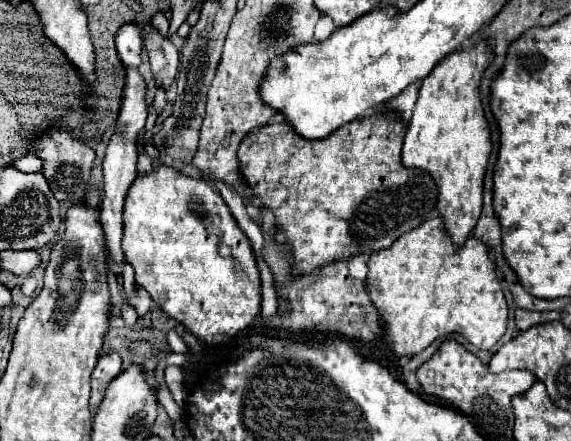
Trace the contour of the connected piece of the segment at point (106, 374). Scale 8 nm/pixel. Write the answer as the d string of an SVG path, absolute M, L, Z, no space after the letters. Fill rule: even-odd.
M109 352L105 356L99 356L93 376L91 376L91 402L89 404L93 410L101 404L105 390L107 390L109 382L113 380L113 376L117 376L121 372L121 364L123 364L123 360L117 352Z

